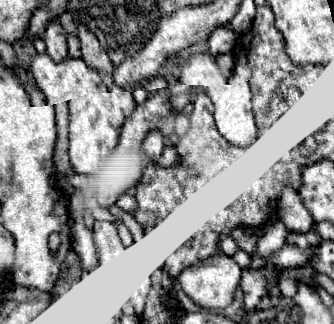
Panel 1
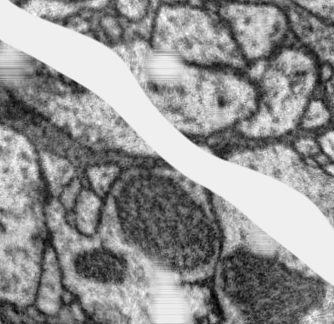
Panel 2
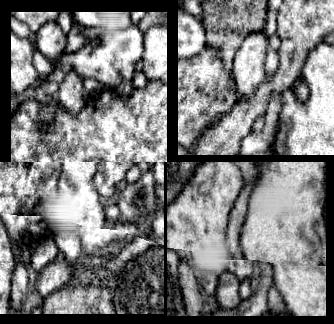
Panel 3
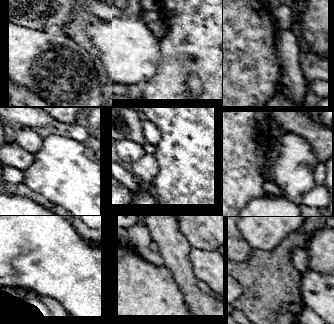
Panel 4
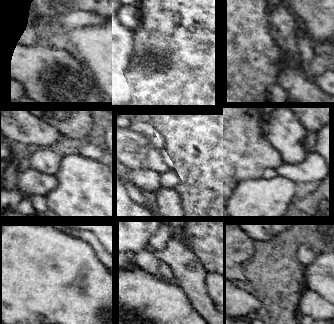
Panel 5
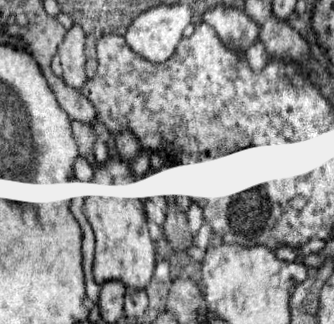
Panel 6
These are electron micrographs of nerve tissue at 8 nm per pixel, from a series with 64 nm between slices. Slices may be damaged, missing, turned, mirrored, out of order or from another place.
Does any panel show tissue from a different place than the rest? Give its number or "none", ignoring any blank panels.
2

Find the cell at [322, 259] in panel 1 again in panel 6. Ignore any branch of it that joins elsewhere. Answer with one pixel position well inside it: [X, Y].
[284, 2]

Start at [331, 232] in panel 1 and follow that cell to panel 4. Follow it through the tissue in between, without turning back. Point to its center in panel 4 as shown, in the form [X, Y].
[321, 89]

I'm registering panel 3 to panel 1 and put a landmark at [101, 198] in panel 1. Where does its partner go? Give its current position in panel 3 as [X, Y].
[244, 129]

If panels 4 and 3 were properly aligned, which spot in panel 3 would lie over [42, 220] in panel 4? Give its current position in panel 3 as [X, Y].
[255, 229]

